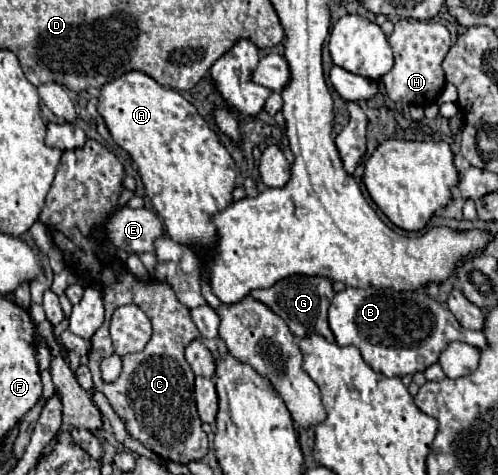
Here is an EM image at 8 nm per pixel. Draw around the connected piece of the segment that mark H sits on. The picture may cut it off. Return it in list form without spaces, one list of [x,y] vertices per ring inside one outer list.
[[[400,19],[394,25],[392,35],[388,37],[394,51],[394,67],[378,79],[386,87],[386,93],[392,101],[402,101],[410,105],[426,107],[436,103],[440,91],[444,89],[444,71],[442,59],[448,53],[452,39],[446,25],[436,21],[418,21],[418,19]]]

